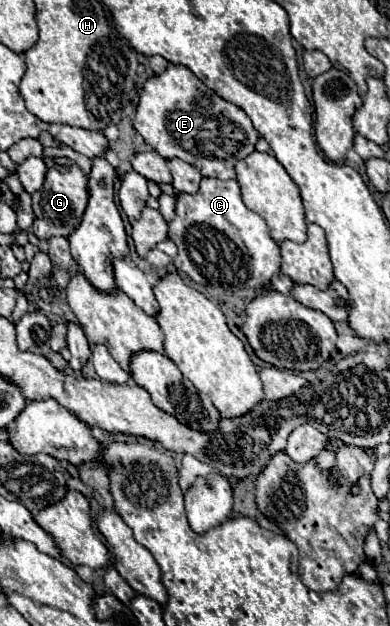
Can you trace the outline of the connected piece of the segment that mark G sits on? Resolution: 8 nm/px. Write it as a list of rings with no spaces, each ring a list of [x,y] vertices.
[[[72,165],[70,169],[58,171],[56,167],[48,169],[46,181],[40,191],[32,195],[32,207],[34,207],[34,235],[38,239],[50,239],[54,235],[58,237],[68,237],[82,221],[86,203],[88,203],[88,175],[78,167]]]

